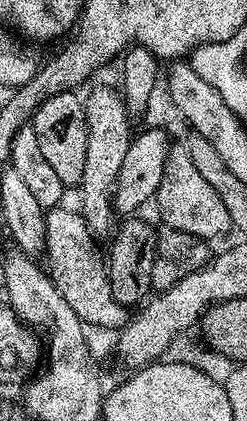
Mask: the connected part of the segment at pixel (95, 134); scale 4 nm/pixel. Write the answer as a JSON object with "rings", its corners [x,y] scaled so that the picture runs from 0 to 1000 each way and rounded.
{"rings":[[[449,209],[377,211],[356,228],[344,228],[336,259],[352,302],[352,344],[344,347],[344,413],[328,439],[336,454],[328,511],[372,553],[405,556],[401,551],[433,549],[445,553],[466,435],[490,413],[490,382],[506,378],[506,363],[522,356],[538,330],[526,285],[534,278],[494,226]]]}

